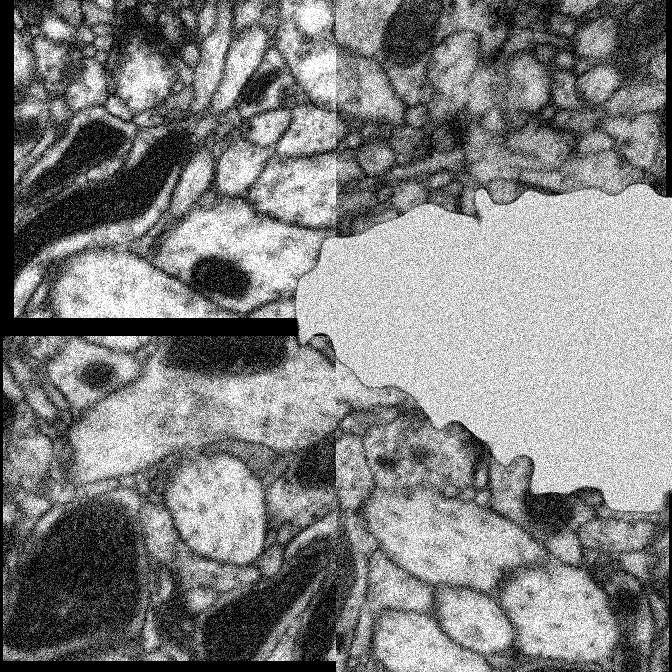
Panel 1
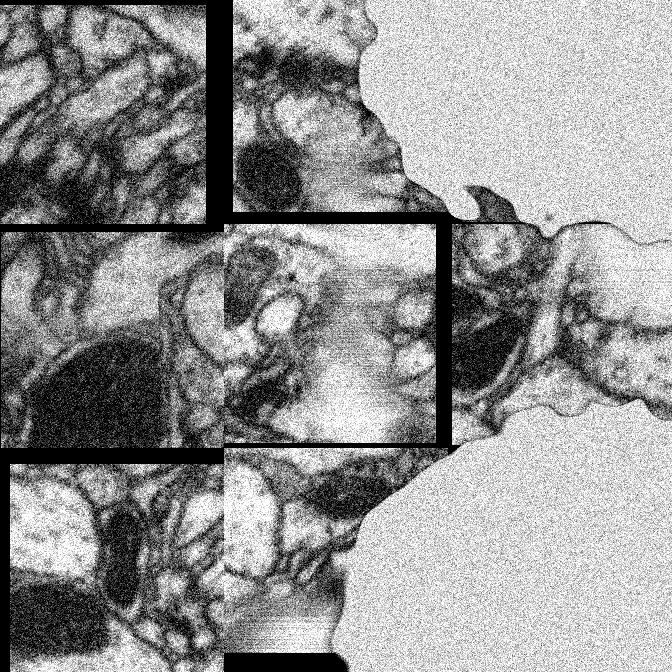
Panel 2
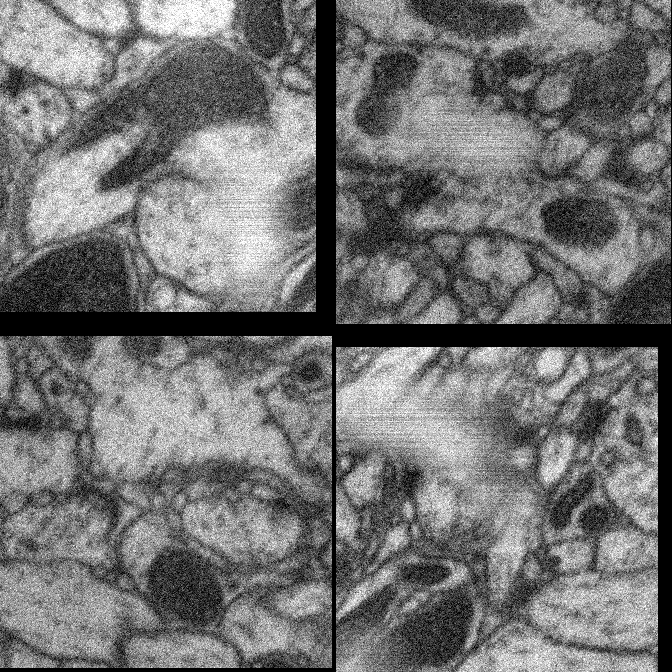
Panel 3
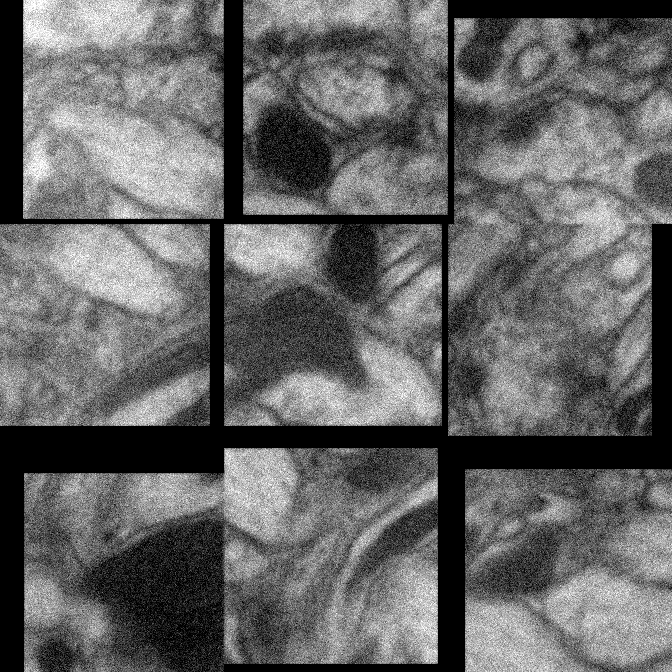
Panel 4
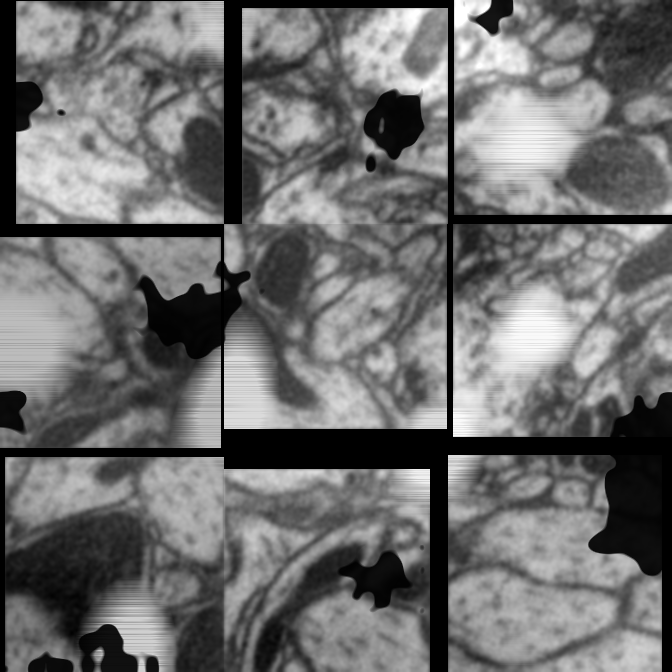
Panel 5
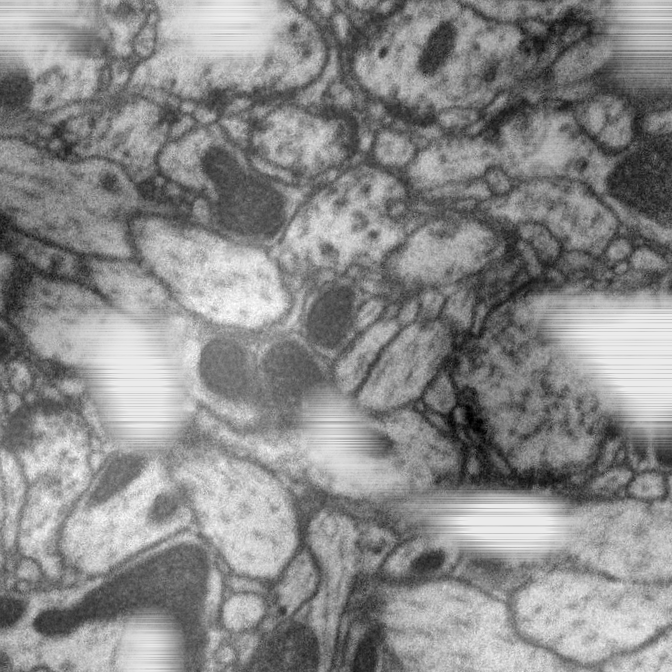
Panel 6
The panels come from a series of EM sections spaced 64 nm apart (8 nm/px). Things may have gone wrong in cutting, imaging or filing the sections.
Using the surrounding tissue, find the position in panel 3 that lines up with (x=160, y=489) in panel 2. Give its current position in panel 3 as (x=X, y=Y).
(x=310, y=629)

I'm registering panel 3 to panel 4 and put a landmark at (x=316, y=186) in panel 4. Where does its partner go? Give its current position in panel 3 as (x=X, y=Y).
(x=208, y=623)

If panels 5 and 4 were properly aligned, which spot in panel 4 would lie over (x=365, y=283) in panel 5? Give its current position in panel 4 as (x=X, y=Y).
(x=429, y=270)

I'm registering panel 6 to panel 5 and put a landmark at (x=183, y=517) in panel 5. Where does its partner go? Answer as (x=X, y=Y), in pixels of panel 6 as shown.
(x=249, y=541)

